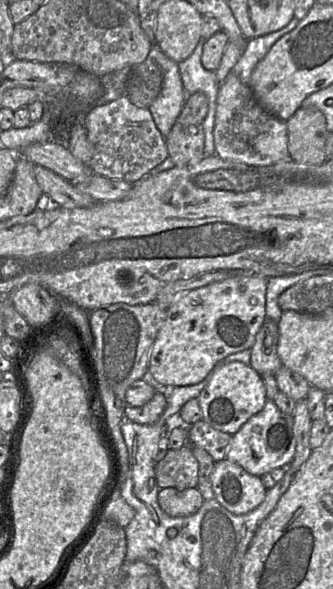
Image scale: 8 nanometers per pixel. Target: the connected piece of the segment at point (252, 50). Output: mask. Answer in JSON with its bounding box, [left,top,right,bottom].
[233,17,299,84]

